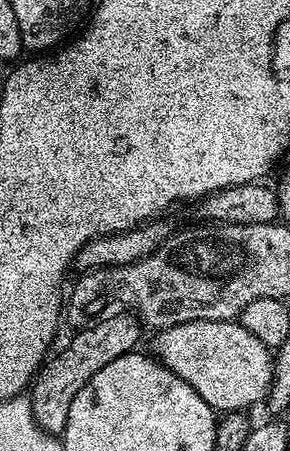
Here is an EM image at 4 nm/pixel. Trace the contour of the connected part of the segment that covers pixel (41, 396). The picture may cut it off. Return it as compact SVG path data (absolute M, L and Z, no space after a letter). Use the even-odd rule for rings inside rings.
M128 317L109 318L106 322L97 322L94 326L89 324L78 329L77 335L38 370L31 386L33 413L49 433L64 435L67 412L71 412L71 400L79 396L79 388L83 388L83 384L87 384L87 380L91 380L91 376L99 372L99 368L111 364L111 360L119 360L119 356L134 353L140 347L137 345L141 342L142 323L136 317Z

